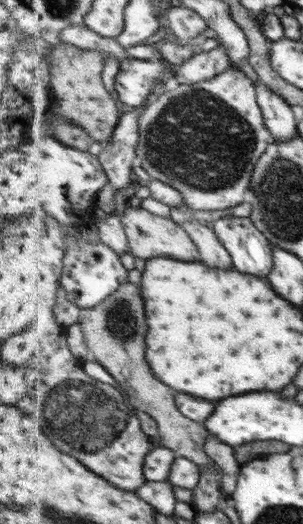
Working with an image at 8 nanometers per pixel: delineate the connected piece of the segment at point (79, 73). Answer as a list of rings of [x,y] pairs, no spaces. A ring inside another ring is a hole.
[[[70,42],[59,44],[52,53],[53,88],[60,113],[86,128],[91,136],[104,146],[116,135],[121,123],[120,107],[104,83],[105,54],[87,50]]]

